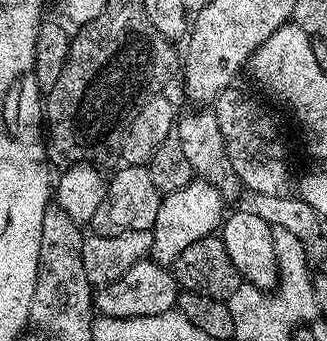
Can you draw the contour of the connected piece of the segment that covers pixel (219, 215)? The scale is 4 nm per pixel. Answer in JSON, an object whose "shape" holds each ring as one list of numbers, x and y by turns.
{"shape":[[199,177,193,178,190,185,177,191,169,191,160,200,158,221,152,226,152,249,150,258,160,266,171,268,182,257,182,252,194,241,202,241,202,237,216,235,218,228,226,218,226,200,220,195,214,184]]}

